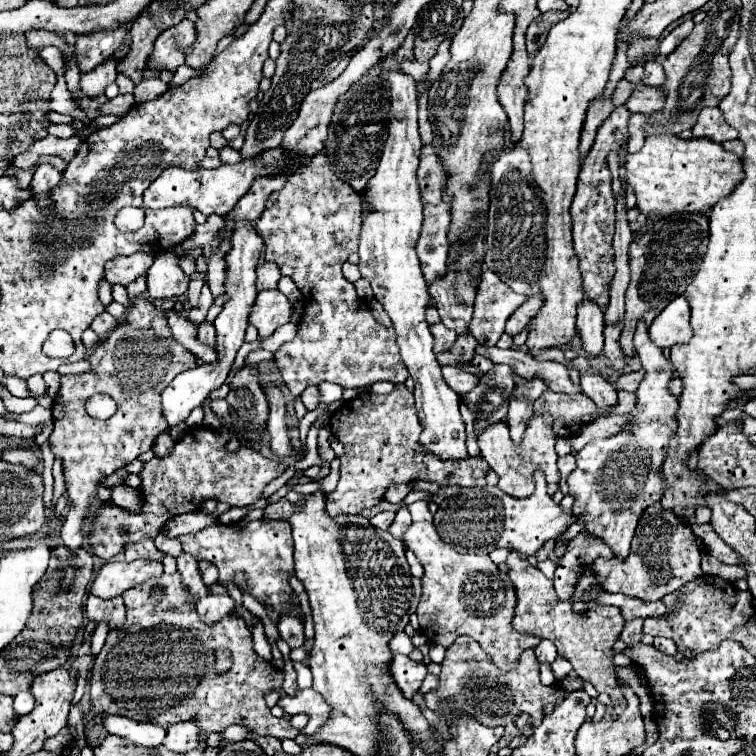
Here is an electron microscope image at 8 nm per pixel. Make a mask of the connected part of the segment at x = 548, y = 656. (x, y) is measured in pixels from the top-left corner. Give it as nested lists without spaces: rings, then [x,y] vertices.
[[[540,640],[540,644],[534,648],[534,652],[536,652],[538,662],[548,662],[548,664],[552,664],[554,658],[558,656],[556,646],[550,640]]]

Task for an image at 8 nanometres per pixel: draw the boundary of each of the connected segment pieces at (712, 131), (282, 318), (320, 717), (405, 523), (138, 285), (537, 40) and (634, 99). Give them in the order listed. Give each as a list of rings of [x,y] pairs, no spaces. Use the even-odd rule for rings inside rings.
[[[702,108],[698,120],[692,128],[692,134],[694,134],[694,138],[708,138],[718,144],[724,140],[736,138],[736,130],[724,122],[722,112],[718,108]]]
[[[272,288],[258,292],[256,308],[252,308],[252,320],[250,320],[250,324],[258,328],[258,339],[256,344],[252,344],[252,351],[260,347],[260,338],[270,336],[276,328],[290,322],[292,310],[294,310],[292,302],[280,290]]]
[[[296,690],[296,694],[292,696],[282,696],[278,700],[278,704],[284,708],[284,712],[288,714],[308,714],[308,724],[302,730],[306,734],[306,738],[312,738],[328,720],[332,714],[332,708],[328,708],[326,700],[316,692],[316,690]]]
[[[402,506],[396,513],[396,517],[393,525],[390,526],[388,532],[395,538],[398,538],[403,542],[403,534],[407,530],[408,526],[412,523],[411,515],[407,509],[407,506]]]
[[[140,276],[140,278],[134,281],[132,284],[129,284],[126,287],[126,290],[130,298],[135,298],[141,295],[147,290],[146,276]]]
[[[550,10],[550,12],[544,12],[540,14],[538,18],[532,20],[532,24],[528,26],[528,32],[526,32],[526,46],[528,46],[528,54],[534,56],[542,46],[544,46],[544,40],[552,28],[552,24],[564,20],[570,12],[560,12],[560,10]]]
[[[636,84],[634,94],[628,98],[628,110],[630,112],[660,112],[664,108],[664,96],[666,92],[660,86],[644,86],[644,84]]]

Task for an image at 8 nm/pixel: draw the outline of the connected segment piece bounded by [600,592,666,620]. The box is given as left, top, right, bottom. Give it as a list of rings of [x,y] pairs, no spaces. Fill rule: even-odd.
[[[602,594],[602,604],[614,604],[622,610],[622,616],[626,620],[634,620],[634,618],[650,618],[650,616],[658,616],[666,612],[666,606],[662,600],[656,602],[646,602],[640,598],[632,598],[626,594]]]

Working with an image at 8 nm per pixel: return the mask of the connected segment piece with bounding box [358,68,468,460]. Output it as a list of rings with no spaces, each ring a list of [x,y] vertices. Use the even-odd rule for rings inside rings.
[[[396,68],[388,70],[386,82],[392,98],[388,116],[388,140],[380,158],[380,166],[366,186],[358,268],[362,272],[362,278],[370,282],[374,298],[388,312],[392,326],[398,334],[400,356],[416,382],[416,410],[424,428],[420,434],[420,444],[424,444],[428,452],[434,452],[442,460],[464,458],[468,456],[468,452],[464,422],[458,412],[460,396],[444,382],[440,374],[440,364],[436,362],[436,356],[432,352],[432,334],[424,318],[430,296],[414,250],[422,228],[422,196],[416,180],[422,148],[418,132],[418,88],[416,80],[410,74]],[[368,206],[370,212],[366,212]]]

